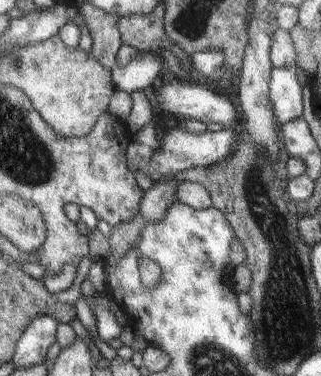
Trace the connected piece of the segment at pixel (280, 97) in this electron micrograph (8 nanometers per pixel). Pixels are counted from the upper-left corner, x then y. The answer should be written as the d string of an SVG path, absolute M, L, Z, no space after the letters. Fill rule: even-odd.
M273 67L269 79L269 101L273 115L283 125L303 116L303 89L294 68Z

